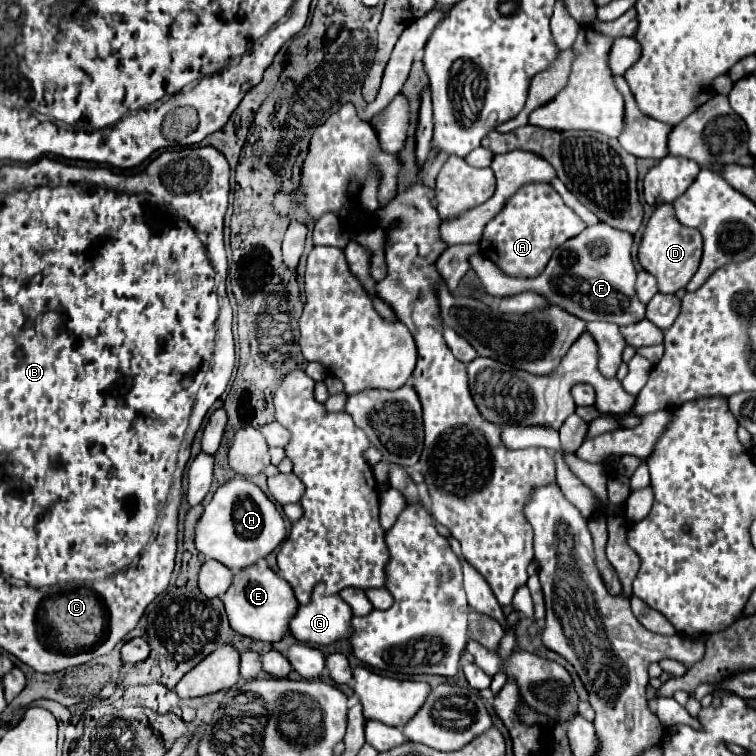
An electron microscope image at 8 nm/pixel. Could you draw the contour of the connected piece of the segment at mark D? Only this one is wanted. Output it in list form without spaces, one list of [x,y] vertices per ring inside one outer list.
[[[661,204],[647,222],[639,246],[639,262],[647,272],[655,274],[659,282],[659,292],[675,294],[677,290],[685,288],[691,276],[695,274],[695,268],[699,266],[701,260],[701,250],[703,250],[701,234],[695,228],[687,228],[677,220],[673,204]]]

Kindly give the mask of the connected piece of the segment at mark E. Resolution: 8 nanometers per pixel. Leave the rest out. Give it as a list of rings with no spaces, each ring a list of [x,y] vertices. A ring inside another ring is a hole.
[[[255,566],[235,574],[231,588],[223,596],[223,604],[231,628],[261,642],[279,642],[289,632],[289,620],[299,608],[293,588],[281,576],[273,570],[257,570]]]

